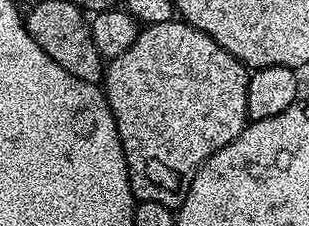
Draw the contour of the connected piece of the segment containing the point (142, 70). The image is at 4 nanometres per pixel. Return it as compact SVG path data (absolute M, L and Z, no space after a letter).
M172 19L165 23L157 23L156 25L148 25L142 28L133 43L133 47L129 47L129 51L125 51L125 55L117 55L106 62L101 88L103 94L107 96L107 102L113 111L113 119L117 123L121 147L125 151L129 183L136 202L156 201L162 205L172 207L177 207L183 202L191 186L191 178L194 177L196 171L212 155L217 151L221 151L221 147L233 143L237 139L237 135L241 135L241 131L248 125L249 118L247 116L247 104L245 103L248 76L249 70L247 66L241 64L233 55L229 55L229 51L225 51L225 47L221 47L221 43L214 41L205 31L188 25L186 20L183 19Z

